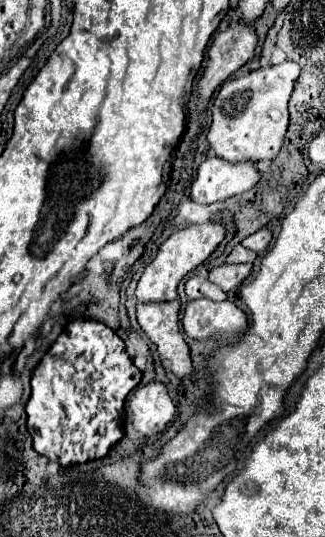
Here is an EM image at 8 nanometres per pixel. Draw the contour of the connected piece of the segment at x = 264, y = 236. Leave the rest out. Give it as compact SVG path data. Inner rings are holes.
M261 228L259 232L255 232L255 234L251 234L249 238L245 238L241 244L245 246L245 248L249 248L249 250L255 250L255 252L263 252L263 250L267 250L267 246L269 246L269 242L271 242L271 232L267 230L267 228Z

